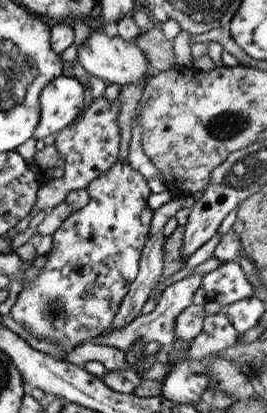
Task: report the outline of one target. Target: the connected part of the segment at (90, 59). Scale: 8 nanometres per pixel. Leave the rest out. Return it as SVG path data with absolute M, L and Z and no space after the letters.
M92 30L91 35L78 48L76 62L91 76L101 78L108 84L117 84L120 88L129 84L139 85L149 72L149 59L139 45L123 39L118 34L107 33L104 30Z

